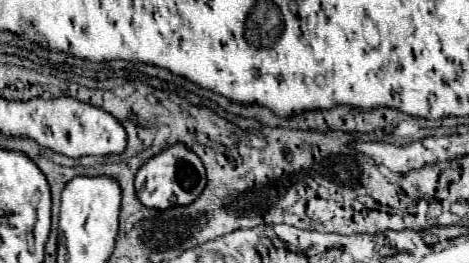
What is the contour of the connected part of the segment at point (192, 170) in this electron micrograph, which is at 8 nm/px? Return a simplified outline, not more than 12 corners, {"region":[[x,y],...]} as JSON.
{"region":[[183,143],[137,171],[153,209],[193,203],[207,185],[203,161]]}

